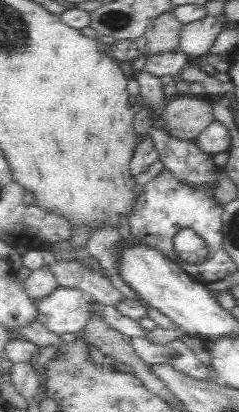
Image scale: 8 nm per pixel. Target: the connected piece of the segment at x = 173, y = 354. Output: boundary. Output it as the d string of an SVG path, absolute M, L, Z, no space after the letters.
M144 336L129 339L140 359L149 366L168 364L175 371L194 379L208 383L210 381L208 368L200 362L196 354L184 342L174 339L166 345L154 345Z

